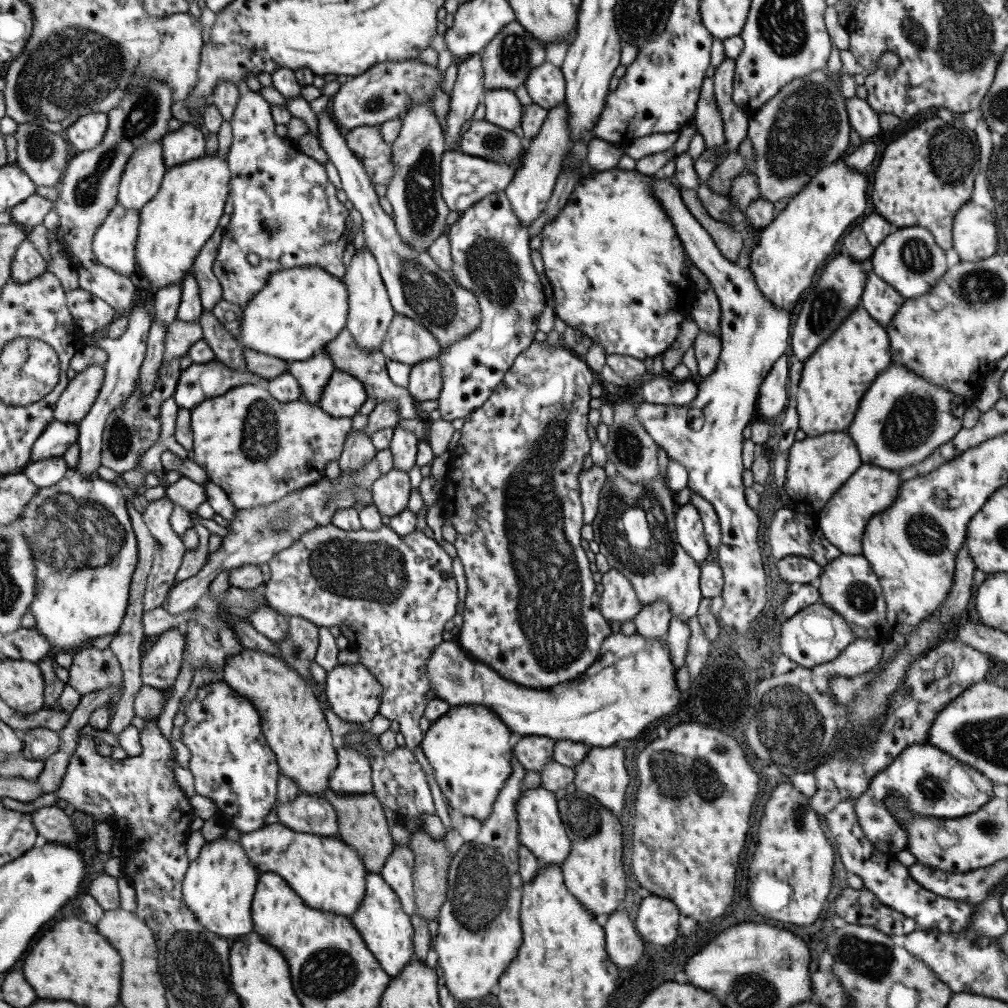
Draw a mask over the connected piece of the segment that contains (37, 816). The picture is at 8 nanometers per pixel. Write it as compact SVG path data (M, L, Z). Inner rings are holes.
M53 805L33 811L30 817L35 832L49 843L81 841L79 835L72 829L68 811L62 811Z

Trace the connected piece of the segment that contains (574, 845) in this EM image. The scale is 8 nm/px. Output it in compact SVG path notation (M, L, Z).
M573 790L573 793L566 792L560 804L561 822L565 827L565 834L569 837L570 849L567 859L560 864L562 881L565 888L586 908L594 917L599 914L609 916L613 911L620 908L625 894L625 875L621 869L621 826L617 817L610 813L609 809L602 807L593 796L586 792Z

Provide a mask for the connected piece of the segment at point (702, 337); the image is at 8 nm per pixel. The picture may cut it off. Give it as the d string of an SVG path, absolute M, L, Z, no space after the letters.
M701 330L697 333L691 347L697 364L697 376L693 380L699 382L701 379L713 374L713 370L717 366L721 348L720 338L718 334Z

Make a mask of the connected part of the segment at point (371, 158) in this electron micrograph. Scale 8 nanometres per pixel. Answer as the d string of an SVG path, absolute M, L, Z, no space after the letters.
M363 126L350 129L344 140L349 152L361 162L372 184L386 185L393 174L391 146L383 141L379 128Z

